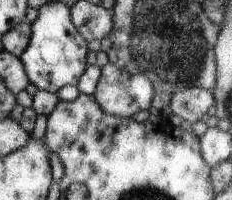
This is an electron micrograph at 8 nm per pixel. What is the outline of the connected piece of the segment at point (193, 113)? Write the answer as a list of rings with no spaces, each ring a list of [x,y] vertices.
[[[197,87],[184,88],[177,93],[172,93],[170,100],[172,112],[192,123],[200,120],[213,104],[215,104],[213,92]]]

